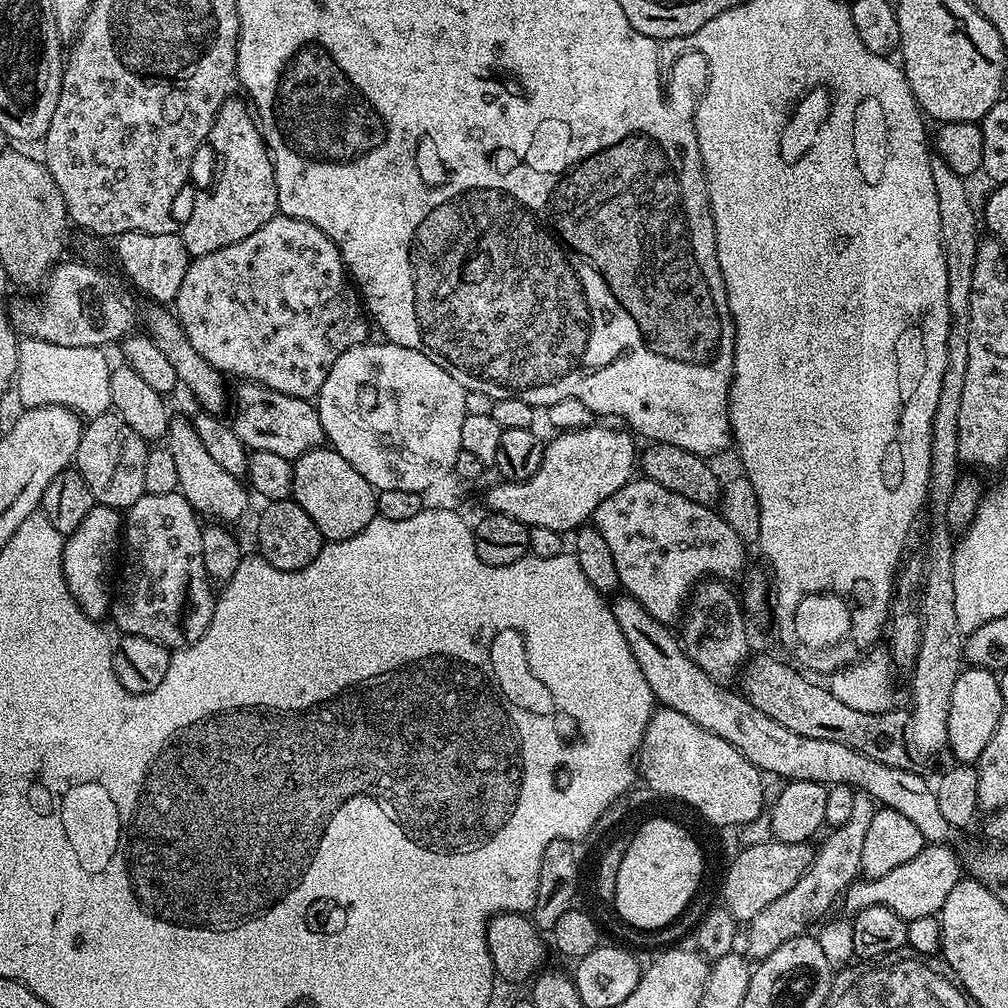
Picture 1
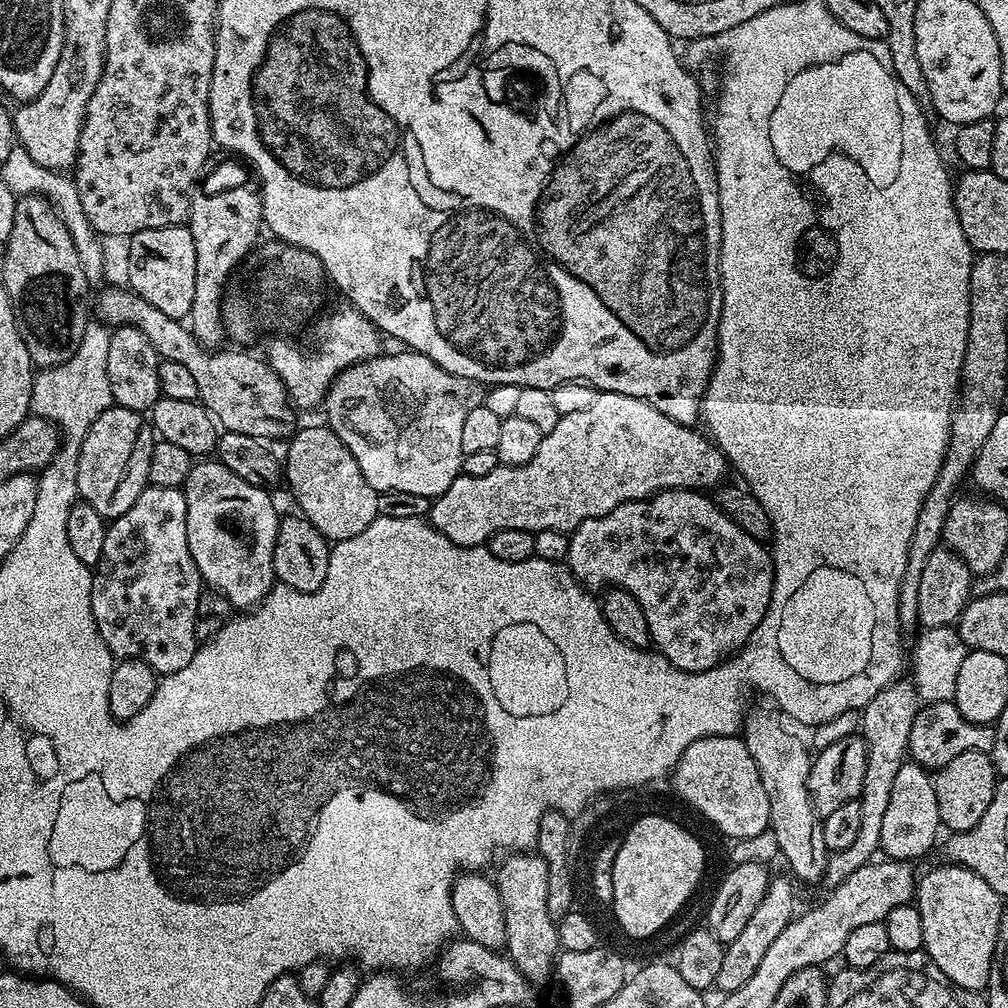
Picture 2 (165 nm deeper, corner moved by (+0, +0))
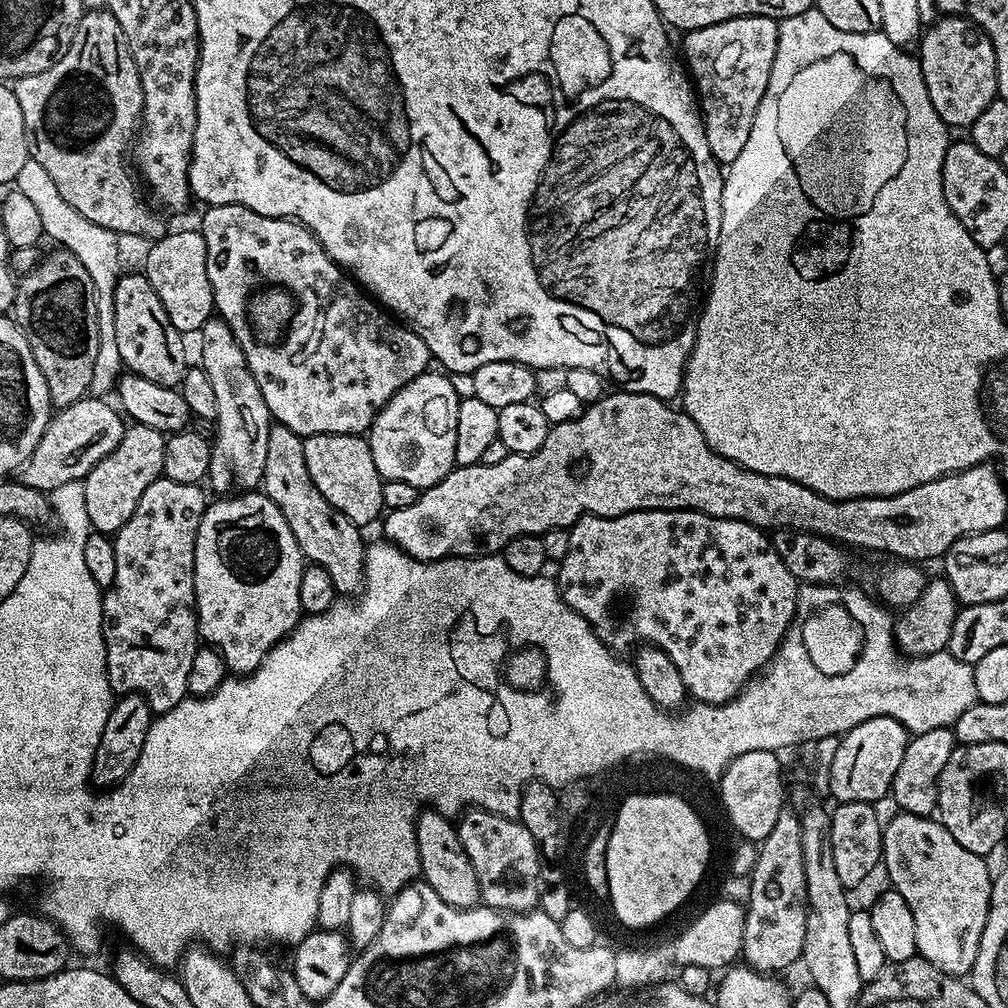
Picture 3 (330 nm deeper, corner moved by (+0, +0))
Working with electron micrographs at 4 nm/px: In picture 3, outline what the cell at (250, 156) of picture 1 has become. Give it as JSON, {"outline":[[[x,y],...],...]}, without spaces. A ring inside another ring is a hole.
{"outline":[[[207,320],[200,328],[198,339],[198,364],[206,370],[206,378],[210,378],[218,406],[207,483],[212,483],[216,494],[239,494],[259,489],[266,470],[266,446],[274,423],[266,398],[262,398],[254,374],[250,374],[250,366],[246,366],[246,354],[242,354],[242,346],[238,346],[238,338],[234,338],[225,320]]]}

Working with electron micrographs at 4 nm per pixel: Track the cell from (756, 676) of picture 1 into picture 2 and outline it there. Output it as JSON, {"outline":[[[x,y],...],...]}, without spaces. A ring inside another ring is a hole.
{"outline":[[[952,700],[928,702],[921,707],[910,730],[908,756],[911,763],[920,764],[929,770],[939,770],[946,762],[968,751],[991,753],[994,746],[994,727],[991,724],[975,724],[970,718],[962,718],[962,710]]]}

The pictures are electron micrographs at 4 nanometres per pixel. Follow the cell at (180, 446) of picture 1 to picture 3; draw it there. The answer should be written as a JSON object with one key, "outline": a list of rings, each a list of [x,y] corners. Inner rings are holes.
{"outline":[[[253,490],[250,492],[242,492],[239,494],[228,494],[223,498],[216,498],[216,501],[209,503],[205,507],[204,513],[202,514],[202,522],[198,522],[198,538],[194,542],[194,594],[196,595],[196,631],[198,633],[199,639],[203,641],[205,645],[211,646],[219,652],[220,657],[224,660],[225,669],[232,674],[247,674],[253,672],[256,668],[260,666],[260,663],[268,657],[268,651],[278,643],[279,640],[285,640],[295,630],[297,624],[300,623],[302,619],[302,613],[300,610],[300,599],[298,598],[298,590],[302,586],[302,574],[306,567],[306,561],[302,550],[298,546],[298,542],[294,538],[294,533],[290,531],[290,525],[286,523],[286,518],[282,518],[282,510],[278,510],[278,506],[274,506],[274,502],[268,496],[265,496],[263,491]]]}

